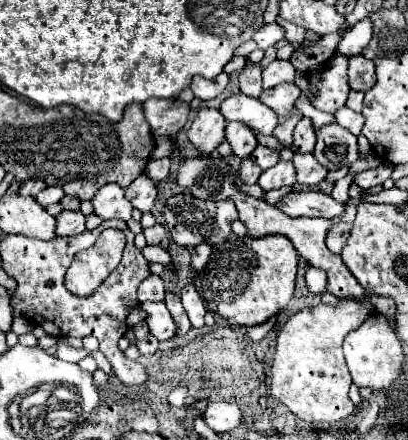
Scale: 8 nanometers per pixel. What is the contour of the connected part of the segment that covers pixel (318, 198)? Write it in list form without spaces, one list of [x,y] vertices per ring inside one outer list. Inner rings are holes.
[[[293,191],[279,199],[277,207],[289,217],[323,217],[335,219],[345,213],[347,203],[335,201],[331,195],[321,191]]]

